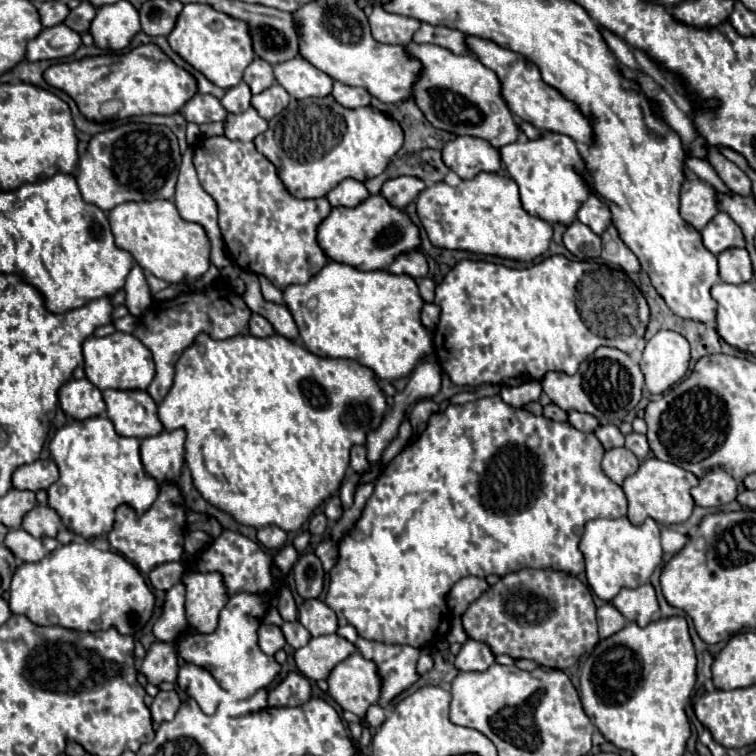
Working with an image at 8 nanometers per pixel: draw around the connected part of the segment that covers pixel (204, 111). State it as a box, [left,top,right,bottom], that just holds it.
[181,94,227,124]

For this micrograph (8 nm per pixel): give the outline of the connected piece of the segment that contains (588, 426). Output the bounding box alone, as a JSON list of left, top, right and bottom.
[569,412,599,432]

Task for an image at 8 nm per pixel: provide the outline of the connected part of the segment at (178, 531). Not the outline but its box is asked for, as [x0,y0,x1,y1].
[111,484,187,574]

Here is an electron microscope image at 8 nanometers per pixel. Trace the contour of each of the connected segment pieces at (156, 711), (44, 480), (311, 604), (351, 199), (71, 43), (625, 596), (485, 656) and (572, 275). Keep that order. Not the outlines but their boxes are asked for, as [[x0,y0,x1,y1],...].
[[151,690,179,722],[13,460,59,490],[299,600,337,636],[327,178,369,208],[27,24,81,62],[611,584,659,626],[455,640,495,672],[435,256,649,386]]

